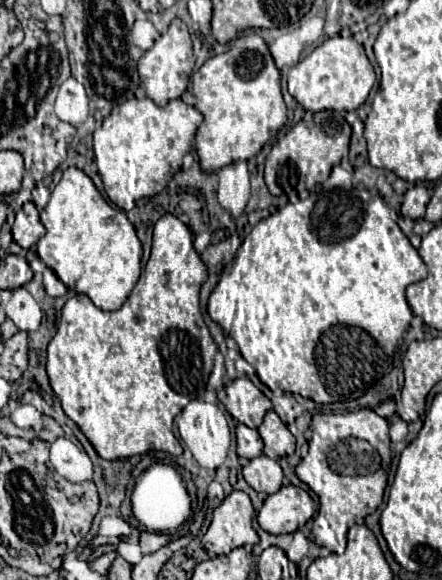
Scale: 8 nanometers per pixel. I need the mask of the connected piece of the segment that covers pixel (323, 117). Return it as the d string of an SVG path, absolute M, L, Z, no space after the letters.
M322 110L316 114L306 114L284 138L272 146L266 158L264 178L270 194L286 194L292 200L294 194L300 196L300 192L310 192L328 180L332 166L340 164L340 160L348 155L350 134L352 128L340 112Z

